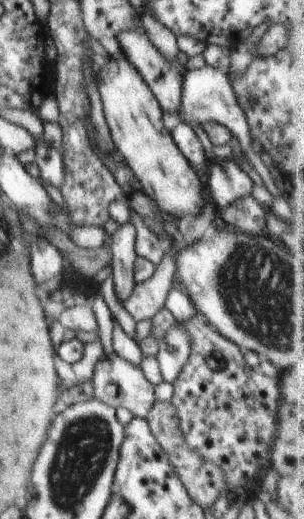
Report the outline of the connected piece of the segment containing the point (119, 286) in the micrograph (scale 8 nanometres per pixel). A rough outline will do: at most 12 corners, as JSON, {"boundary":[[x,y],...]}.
{"boundary":[[136,229],[110,236],[114,292],[125,303],[135,289]]}

